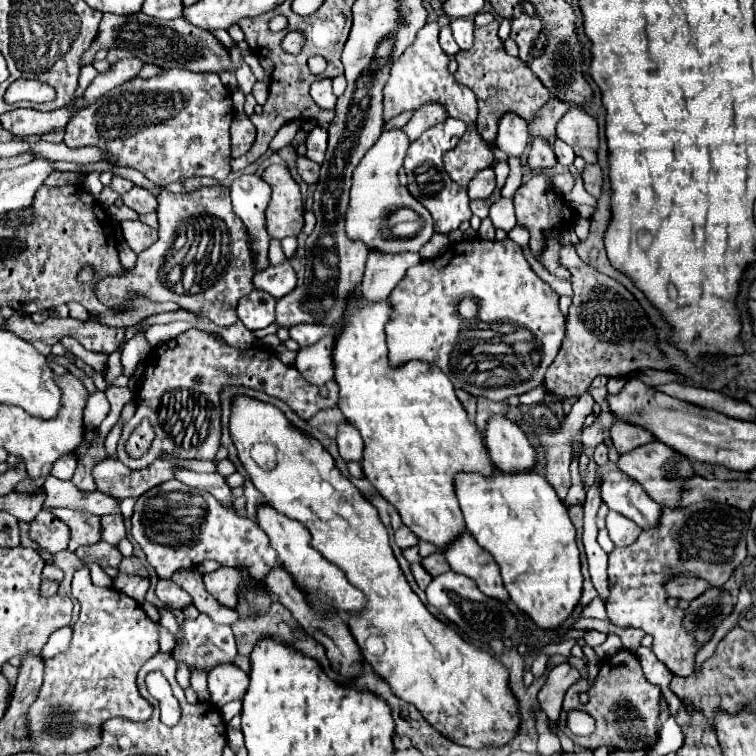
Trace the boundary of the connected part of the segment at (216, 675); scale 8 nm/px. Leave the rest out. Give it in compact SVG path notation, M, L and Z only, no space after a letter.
M219 664L209 674L209 692L211 702L221 708L227 702L241 700L249 686L249 676L235 664Z

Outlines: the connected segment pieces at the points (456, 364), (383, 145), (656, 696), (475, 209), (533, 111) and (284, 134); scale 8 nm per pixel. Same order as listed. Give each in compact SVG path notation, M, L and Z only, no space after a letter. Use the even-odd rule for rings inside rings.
M511 238L501 242L497 240L461 240L451 244L445 254L433 260L425 260L405 274L405 278L397 284L397 288L389 296L393 308L391 322L385 326L387 346L389 346L389 362L399 366L409 360L423 360L429 364L437 364L453 382L455 388L461 388L473 396L483 396L487 400L503 402L511 396L521 396L539 384L543 384L545 370L553 362L561 348L561 340L565 336L565 316L559 310L559 294L551 290L529 266L523 256L523 250ZM463 298L471 298L477 304L475 326L469 326L465 318L457 312L457 304ZM479 342L505 342L505 344L533 344L533 352L513 352L507 356L487 356L487 360L479 362L471 350Z
M393 128L393 130L383 130L379 140L373 144L373 148L363 156L361 164L353 172L351 202L349 202L349 212L345 214L345 230L349 238L363 240L369 248L381 248L385 252L401 252L401 250L417 252L433 236L435 230L433 230L431 214L405 188L401 188L398 181L398 171L403 165L407 148L409 148L407 134L401 128ZM401 206L413 208L415 212L421 214L423 218L421 238L387 238L387 218L391 212L395 212Z
M627 650L627 656L609 656L605 660L609 666L599 666L599 674L593 684L589 684L587 678L579 678L565 694L563 700L563 712L557 722L549 722L549 730L553 734L565 734L579 746L587 750L595 750L599 746L609 746L615 750L641 750L649 744L657 742L657 720L661 716L661 688L657 684L651 684L641 668L639 656ZM587 692L589 702L581 704L577 694ZM569 710L585 710L591 714L597 722L597 730L591 736L579 738L573 736L565 726L565 716Z
M489 198L489 200L473 200L471 202L471 212L475 216L479 216L479 218L487 218L491 204L493 204L493 198Z
M491 22L489 26L475 28L475 44L469 50L459 52L455 80L467 88L471 88L479 102L479 134L485 142L493 142L497 136L497 124L505 114L517 114L527 122L533 122L539 110L549 102L551 94L541 84L541 80L519 60L509 56L503 50L503 42L497 36L499 22Z
M292 120L286 122L272 139L269 150L277 151L278 149L291 144L298 130L301 129L301 120Z

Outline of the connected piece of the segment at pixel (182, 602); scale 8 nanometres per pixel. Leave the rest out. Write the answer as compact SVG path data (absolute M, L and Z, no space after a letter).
M159 580L157 588L159 588L159 600L173 610L181 610L183 606L191 604L189 594L183 588L179 588L173 580Z

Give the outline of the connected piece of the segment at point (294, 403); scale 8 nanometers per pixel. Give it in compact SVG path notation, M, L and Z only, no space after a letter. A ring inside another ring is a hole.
M191 328L177 338L153 348L145 360L145 374L141 386L135 390L135 416L123 426L117 452L119 460L131 470L141 470L153 464L159 452L169 452L175 458L201 458L215 460L215 452L219 450L219 390L223 384L249 386L255 390L263 390L271 396L285 400L301 418L309 420L319 410L323 410L329 402L337 404L337 384L327 382L329 394L323 396L321 388L305 382L295 366L285 366L275 350L267 350L259 344L239 350L227 346L223 340L205 334L203 330ZM147 418L155 430L155 440L149 450L141 458L131 458L125 452L125 442L135 426Z

